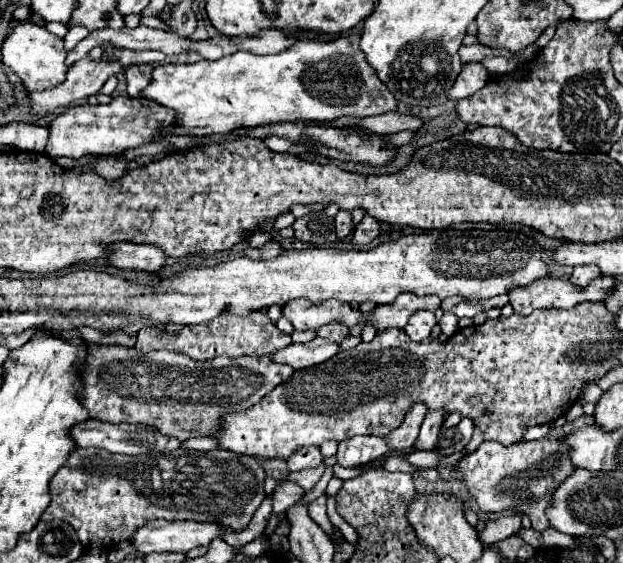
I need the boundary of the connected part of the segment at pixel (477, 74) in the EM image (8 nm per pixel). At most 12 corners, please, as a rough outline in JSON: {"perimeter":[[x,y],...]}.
{"perimeter":[[481,62],[463,64],[449,100],[481,90],[489,72]]}

